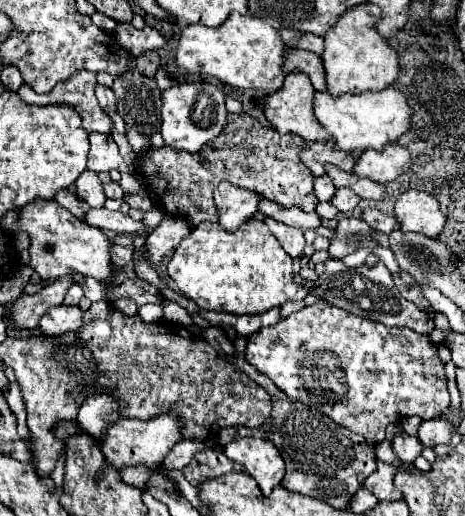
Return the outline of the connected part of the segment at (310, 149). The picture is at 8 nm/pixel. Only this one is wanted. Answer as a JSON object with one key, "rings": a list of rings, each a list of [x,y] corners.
{"rings":[[[306,141],[306,147],[300,151],[300,159],[314,175],[322,175],[326,163],[334,163],[344,171],[352,171],[352,167],[354,167],[354,157],[346,151],[336,149],[332,141],[328,141],[328,143]]]}

